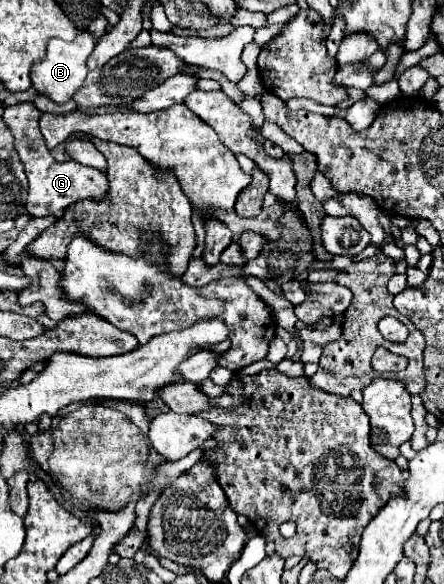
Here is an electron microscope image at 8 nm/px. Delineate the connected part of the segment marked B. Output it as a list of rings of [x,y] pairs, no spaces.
[[[79,32],[75,42],[65,42],[65,40],[59,40],[59,38],[49,40],[45,58],[31,68],[33,88],[39,94],[45,94],[47,98],[51,98],[53,102],[65,104],[81,88],[81,84],[83,84],[83,80],[87,76],[85,62],[89,58],[89,54],[93,52],[93,48],[95,48],[95,40],[93,40],[93,36],[89,32]]]

